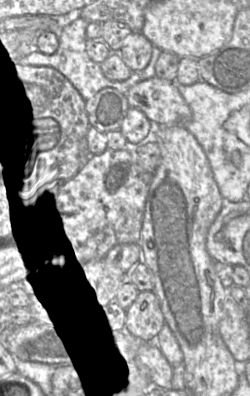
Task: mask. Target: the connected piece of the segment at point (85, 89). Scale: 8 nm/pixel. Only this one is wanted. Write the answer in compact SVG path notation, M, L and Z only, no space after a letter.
M77 18L71 23L59 29L58 32L58 48L55 53L45 55L35 49L28 51L22 58L16 62L19 67L51 67L64 75L76 88L85 101L92 98L98 91L111 87L126 95L129 89L136 83L141 81L138 72L132 71L128 79L124 81L111 81L107 79L100 67L100 64L90 59L86 52L86 28L90 22L83 18Z

